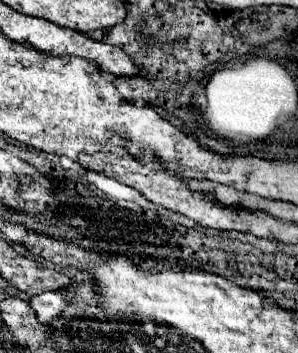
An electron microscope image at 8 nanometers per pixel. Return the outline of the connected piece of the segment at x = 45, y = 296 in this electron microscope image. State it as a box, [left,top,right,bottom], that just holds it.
[31,292,67,324]

